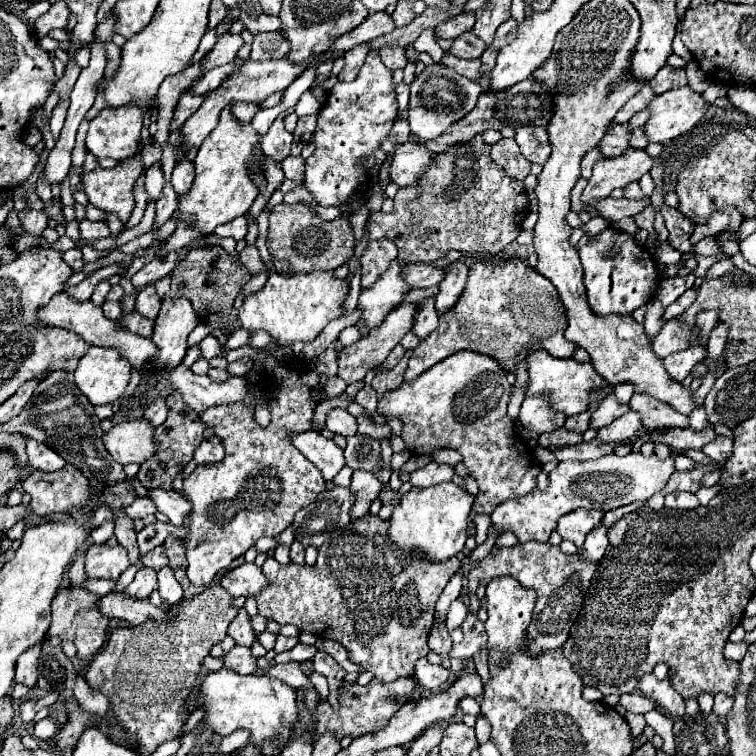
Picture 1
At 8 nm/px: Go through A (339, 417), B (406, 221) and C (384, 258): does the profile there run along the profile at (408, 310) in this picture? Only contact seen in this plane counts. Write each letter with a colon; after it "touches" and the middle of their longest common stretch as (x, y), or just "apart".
A: apart
B: apart
C: apart

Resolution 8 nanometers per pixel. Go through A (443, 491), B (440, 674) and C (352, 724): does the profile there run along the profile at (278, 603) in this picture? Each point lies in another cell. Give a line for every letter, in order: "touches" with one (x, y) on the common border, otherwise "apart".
A: touches (413, 550)
B: touches (415, 662)
C: touches (393, 680)

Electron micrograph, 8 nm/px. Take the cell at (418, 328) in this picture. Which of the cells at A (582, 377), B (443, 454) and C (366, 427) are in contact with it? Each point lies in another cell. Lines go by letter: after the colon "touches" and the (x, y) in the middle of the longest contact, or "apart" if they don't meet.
A: apart
B: apart
C: apart

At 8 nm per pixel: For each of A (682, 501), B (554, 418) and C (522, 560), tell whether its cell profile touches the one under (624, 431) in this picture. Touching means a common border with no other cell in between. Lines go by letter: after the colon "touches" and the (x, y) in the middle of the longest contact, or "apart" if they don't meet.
A: apart
B: apart
C: apart

